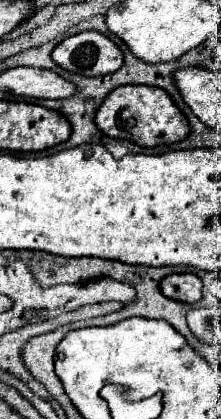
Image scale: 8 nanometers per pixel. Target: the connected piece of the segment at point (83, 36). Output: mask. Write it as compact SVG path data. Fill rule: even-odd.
M84 30L62 40L52 50L52 60L60 68L82 76L106 76L124 62L118 46L94 30Z

